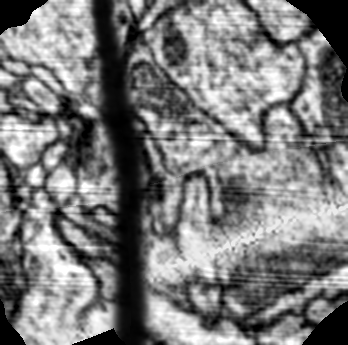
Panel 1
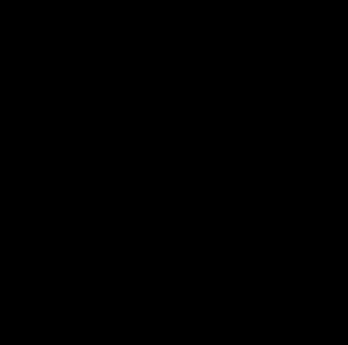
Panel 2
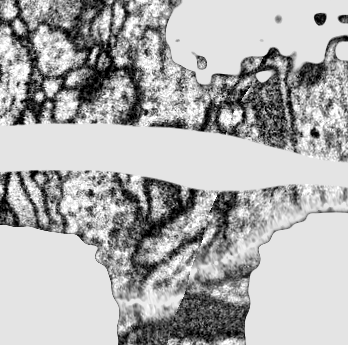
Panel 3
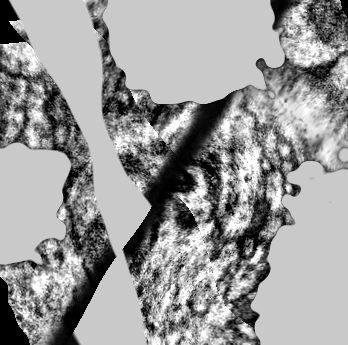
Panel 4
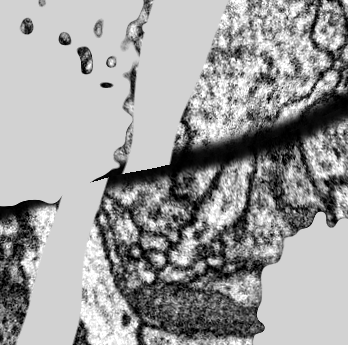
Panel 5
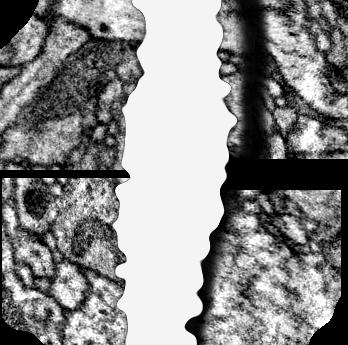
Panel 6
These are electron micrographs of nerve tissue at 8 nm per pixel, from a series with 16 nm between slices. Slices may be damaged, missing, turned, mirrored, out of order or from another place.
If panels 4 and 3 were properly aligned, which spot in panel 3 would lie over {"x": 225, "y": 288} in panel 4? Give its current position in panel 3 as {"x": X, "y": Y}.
{"x": 114, "y": 19}

